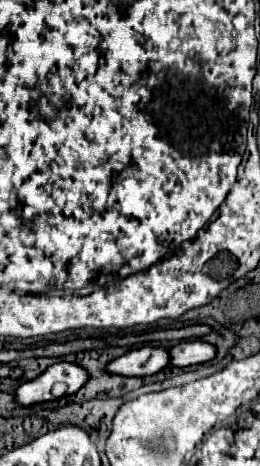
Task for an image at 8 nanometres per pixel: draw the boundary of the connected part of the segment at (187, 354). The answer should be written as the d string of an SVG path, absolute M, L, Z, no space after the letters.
M196 339L196 341L182 341L170 347L168 353L170 353L172 367L190 367L190 365L200 365L200 363L214 359L216 347Z

